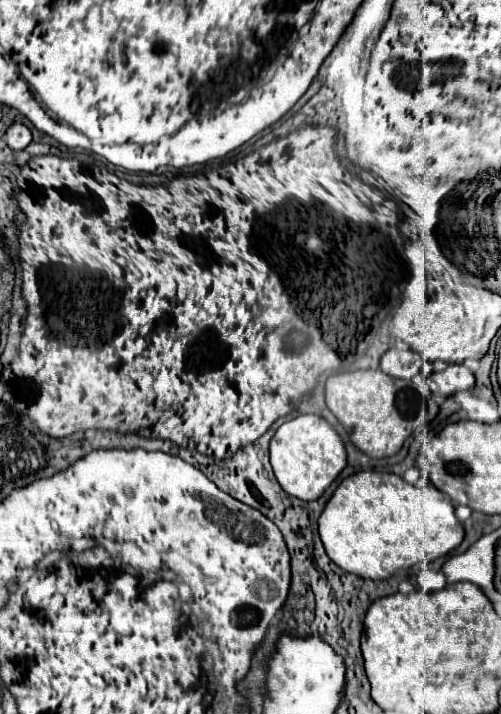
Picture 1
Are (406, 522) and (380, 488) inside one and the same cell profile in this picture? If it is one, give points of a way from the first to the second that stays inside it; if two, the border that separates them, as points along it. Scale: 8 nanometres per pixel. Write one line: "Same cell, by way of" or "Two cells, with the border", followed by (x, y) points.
Same cell, by way of (397, 504)

